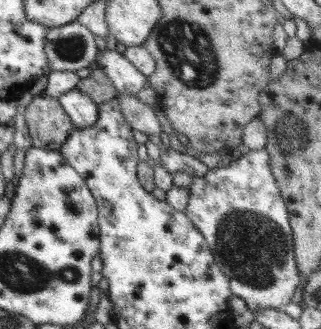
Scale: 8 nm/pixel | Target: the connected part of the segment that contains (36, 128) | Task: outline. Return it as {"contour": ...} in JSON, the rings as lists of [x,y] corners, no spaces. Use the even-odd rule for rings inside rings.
{"contour":[[[34,96],[24,113],[34,146],[58,150],[75,128],[58,98]]]}

